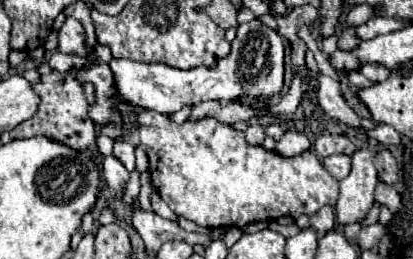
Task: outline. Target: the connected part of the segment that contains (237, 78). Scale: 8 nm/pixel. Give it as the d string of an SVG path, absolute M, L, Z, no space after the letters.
M255 18L237 26L237 36L231 42L229 56L217 60L213 68L197 66L191 70L177 70L167 64L141 64L129 58L113 58L109 66L115 74L115 86L121 100L147 110L175 114L183 106L197 106L205 100L239 100L243 96L269 100L277 96L283 88L283 58L285 48L277 30L265 26L261 20Z

